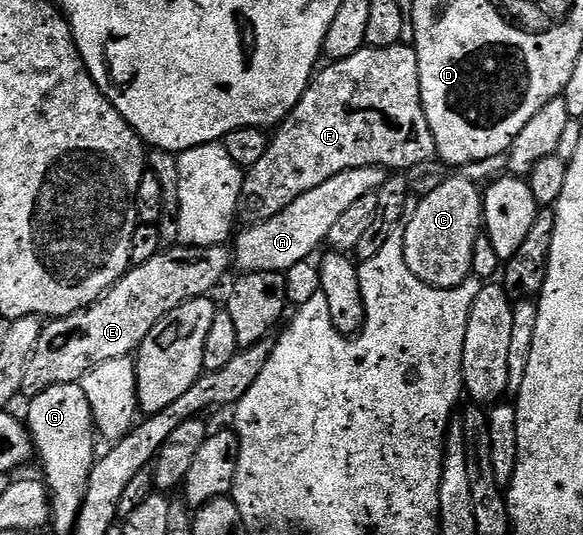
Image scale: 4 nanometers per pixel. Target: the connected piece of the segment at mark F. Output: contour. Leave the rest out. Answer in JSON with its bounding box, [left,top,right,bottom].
[241,43,435,222]

